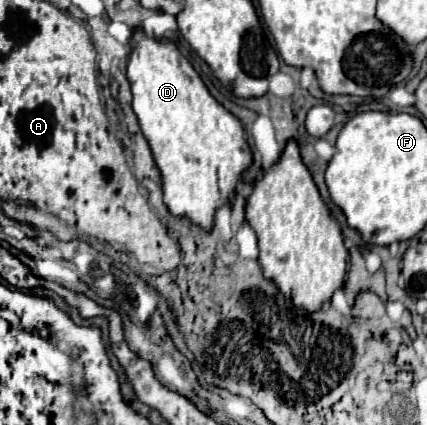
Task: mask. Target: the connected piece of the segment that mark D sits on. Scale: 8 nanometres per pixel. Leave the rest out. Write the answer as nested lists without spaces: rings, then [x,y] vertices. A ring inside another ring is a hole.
[[[142,29],[136,31],[132,39],[128,81],[134,95],[134,113],[150,145],[154,163],[162,175],[162,193],[168,211],[174,217],[190,219],[204,231],[212,231],[216,209],[230,203],[230,197],[236,191],[238,177],[244,175],[252,165],[252,151],[246,141],[242,123],[208,93],[200,75],[192,69],[188,59],[182,57],[182,53],[172,41],[148,39]]]

